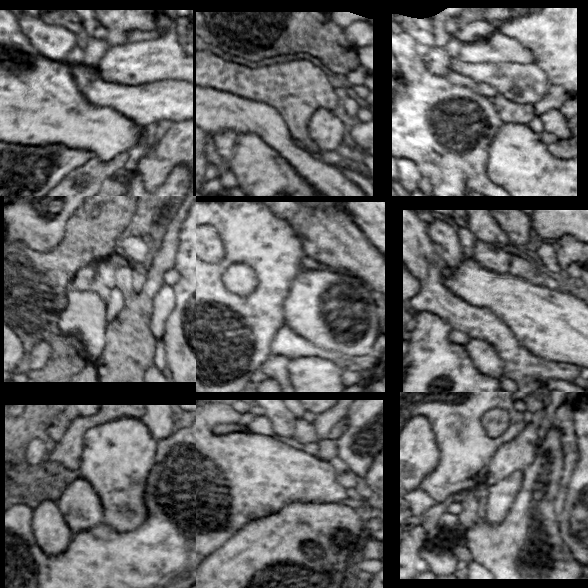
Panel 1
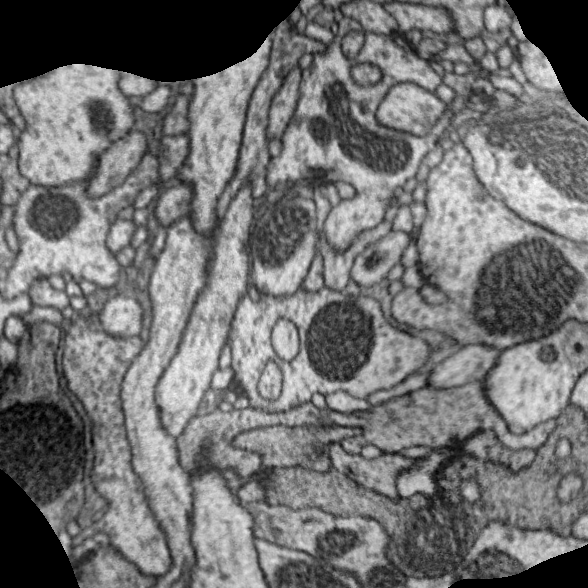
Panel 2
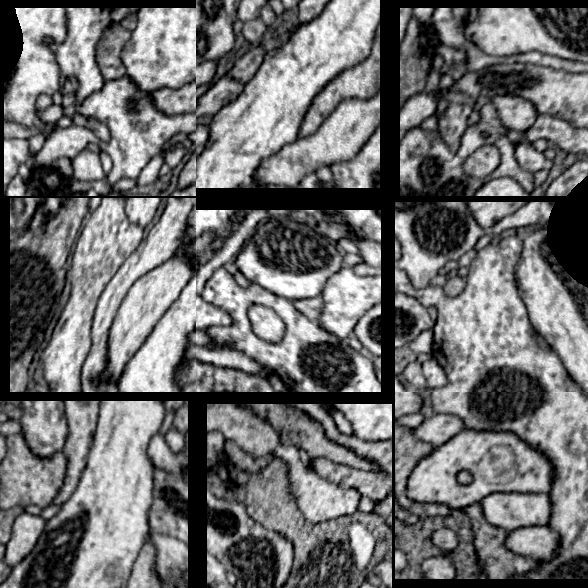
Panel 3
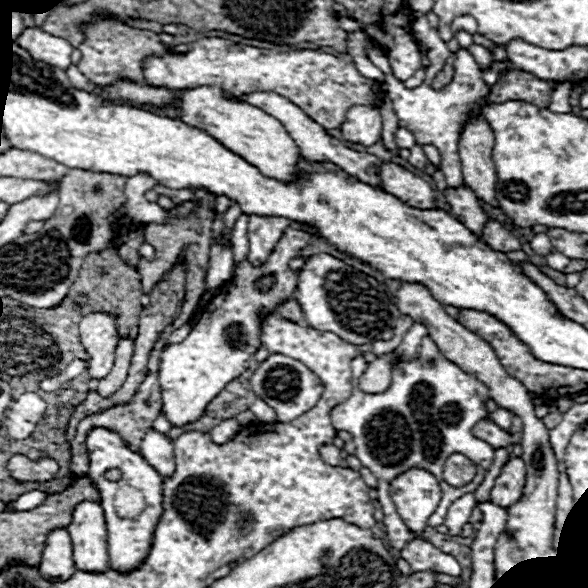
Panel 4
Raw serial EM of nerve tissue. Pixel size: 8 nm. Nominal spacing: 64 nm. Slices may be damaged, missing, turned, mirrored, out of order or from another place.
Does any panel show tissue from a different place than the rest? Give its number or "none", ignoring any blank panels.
none

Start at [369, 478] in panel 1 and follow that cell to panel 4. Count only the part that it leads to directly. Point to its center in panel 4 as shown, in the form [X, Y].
[416, 494]

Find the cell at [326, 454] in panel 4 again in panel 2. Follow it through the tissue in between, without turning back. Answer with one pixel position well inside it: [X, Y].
[418, 210]

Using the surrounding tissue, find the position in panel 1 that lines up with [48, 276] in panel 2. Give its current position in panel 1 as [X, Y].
[397, 87]

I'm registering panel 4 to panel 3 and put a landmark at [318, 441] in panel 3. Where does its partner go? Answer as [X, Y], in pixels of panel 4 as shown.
[153, 315]

